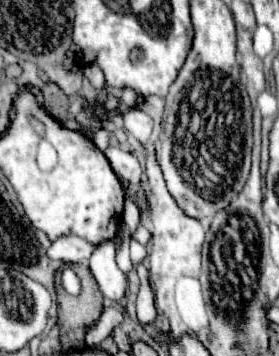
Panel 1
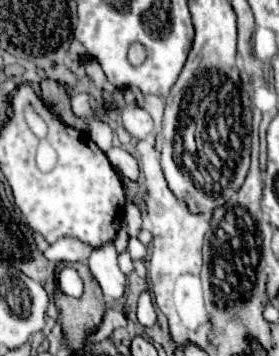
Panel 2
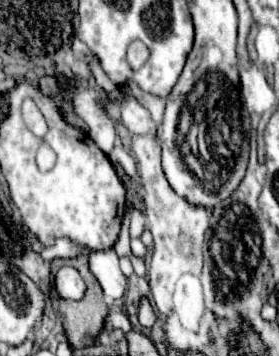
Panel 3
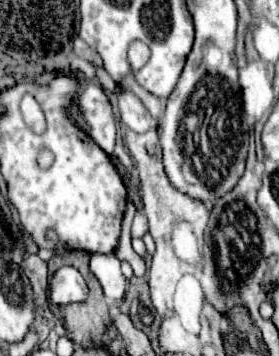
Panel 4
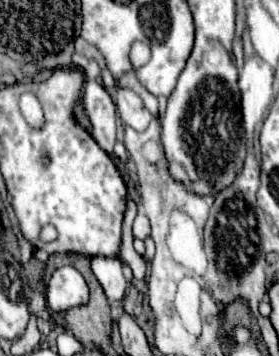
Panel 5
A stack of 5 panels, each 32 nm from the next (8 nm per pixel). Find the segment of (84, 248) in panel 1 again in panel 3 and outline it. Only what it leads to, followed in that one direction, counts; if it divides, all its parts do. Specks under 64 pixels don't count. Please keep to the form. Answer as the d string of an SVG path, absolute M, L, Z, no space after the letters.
M58 238L54 246L44 248L40 254L42 254L44 260L52 261L52 258L74 258L74 256L78 256L78 254L88 254L88 252L90 252L90 250L86 250L86 248L82 248L82 246L74 244L74 242L70 242L70 240L66 240L66 238Z

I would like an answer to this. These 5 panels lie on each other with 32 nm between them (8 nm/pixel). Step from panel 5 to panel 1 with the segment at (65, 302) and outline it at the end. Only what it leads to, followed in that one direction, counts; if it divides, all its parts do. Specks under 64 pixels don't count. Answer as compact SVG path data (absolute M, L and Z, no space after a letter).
M64 270L64 272L62 272L62 286L64 286L64 290L66 290L68 294L78 296L78 294L80 294L80 280L78 280L76 272Z

